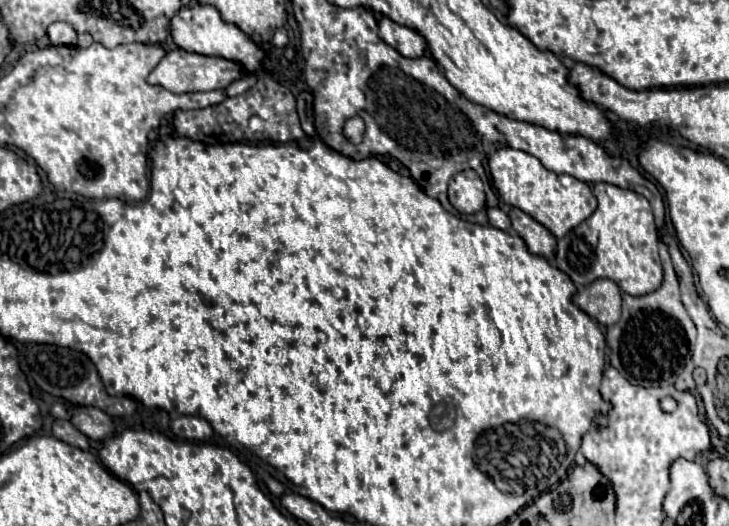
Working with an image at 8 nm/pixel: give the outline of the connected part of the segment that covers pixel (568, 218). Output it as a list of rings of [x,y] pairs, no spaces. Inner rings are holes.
[[[500,148],[490,156],[488,162],[500,198],[506,204],[530,214],[536,222],[546,226],[556,238],[562,238],[566,232],[576,228],[594,212],[594,208],[597,208],[597,200],[591,186],[582,180],[576,180],[574,176],[554,174],[546,170],[542,162],[532,154],[514,148]]]

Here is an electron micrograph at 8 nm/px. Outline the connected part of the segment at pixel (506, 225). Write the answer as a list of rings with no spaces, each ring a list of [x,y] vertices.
[[[488,208],[486,214],[488,214],[488,222],[490,222],[492,226],[502,228],[502,230],[506,230],[506,232],[510,230],[510,220],[508,220],[508,216],[506,216],[500,208]]]

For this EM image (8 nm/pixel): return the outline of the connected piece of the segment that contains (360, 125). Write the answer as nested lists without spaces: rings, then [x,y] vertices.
[[[350,118],[346,120],[344,124],[344,136],[352,142],[352,144],[360,144],[362,142],[362,136],[364,136],[364,122],[362,118]]]

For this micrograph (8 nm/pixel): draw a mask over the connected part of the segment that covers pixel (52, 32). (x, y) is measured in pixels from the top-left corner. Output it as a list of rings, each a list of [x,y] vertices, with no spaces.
[[[54,22],[48,26],[48,38],[52,44],[64,44],[64,46],[74,46],[78,42],[78,32],[66,24],[66,22]]]

